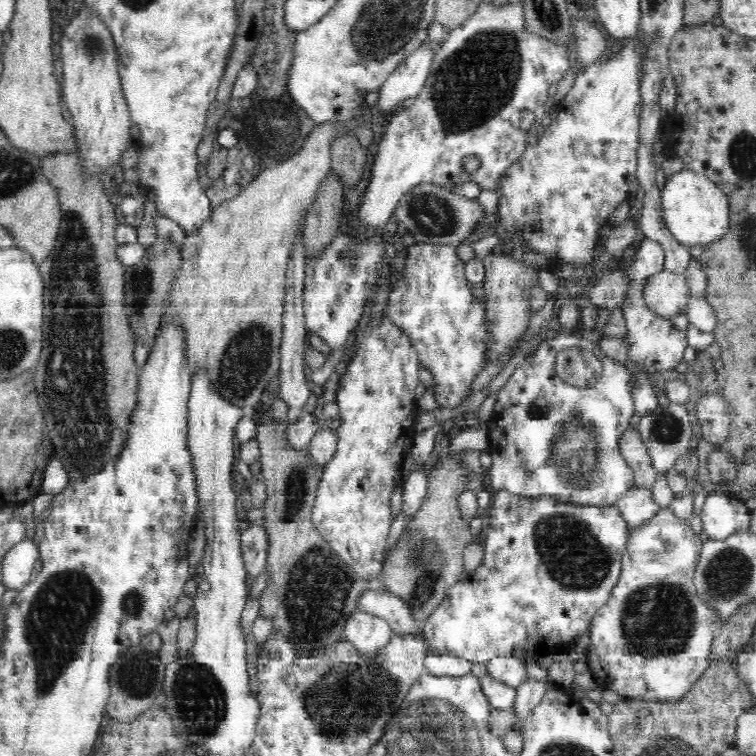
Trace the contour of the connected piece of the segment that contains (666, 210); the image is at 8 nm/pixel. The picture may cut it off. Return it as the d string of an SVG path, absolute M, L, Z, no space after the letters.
M684 169L666 178L661 191L664 225L678 243L698 246L722 239L730 228L730 202L717 183L704 175Z

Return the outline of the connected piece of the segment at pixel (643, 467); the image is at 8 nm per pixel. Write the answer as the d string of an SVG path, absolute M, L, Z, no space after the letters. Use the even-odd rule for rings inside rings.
M628 429L618 440L622 458L628 463L633 471L634 486L638 488L651 489L659 478L659 473L655 471L650 460L650 454L646 450L646 445L642 442L642 435L638 429Z

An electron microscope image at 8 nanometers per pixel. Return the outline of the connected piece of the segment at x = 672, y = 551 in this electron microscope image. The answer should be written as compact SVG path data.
M670 507L661 508L654 518L630 531L620 578L590 624L588 664L598 686L617 692L620 698L674 704L701 679L711 664L713 638L720 620L715 610L697 597L693 585L702 544L689 520L678 518Z

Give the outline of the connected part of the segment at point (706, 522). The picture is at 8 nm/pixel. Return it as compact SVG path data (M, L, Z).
M712 490L705 499L699 514L702 528L712 540L724 540L738 528L751 528L751 511L745 501L721 490Z

